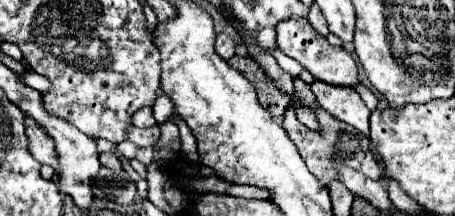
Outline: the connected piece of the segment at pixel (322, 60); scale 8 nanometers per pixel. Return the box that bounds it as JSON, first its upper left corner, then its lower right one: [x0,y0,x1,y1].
[276,17,360,87]

